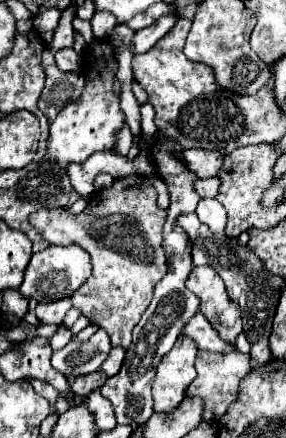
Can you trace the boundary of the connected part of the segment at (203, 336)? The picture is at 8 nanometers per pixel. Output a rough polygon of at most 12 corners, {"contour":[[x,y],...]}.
{"contour":[[196,312],[180,336],[196,342],[198,350],[230,352],[218,332]]}

